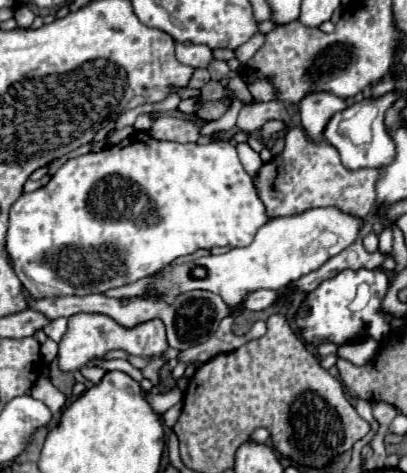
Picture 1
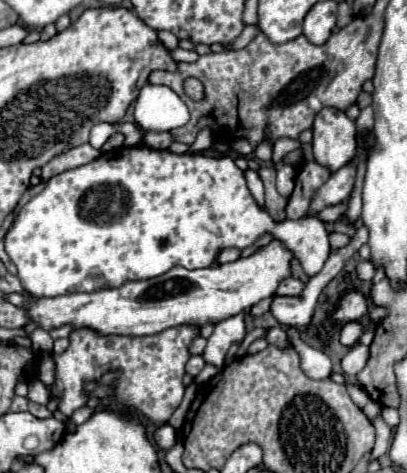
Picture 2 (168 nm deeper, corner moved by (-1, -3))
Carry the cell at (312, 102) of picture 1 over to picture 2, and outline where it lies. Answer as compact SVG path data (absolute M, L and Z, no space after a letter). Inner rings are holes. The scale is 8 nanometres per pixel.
M328 107L322 109L316 115L312 133L314 159L318 165L330 169L330 173L336 173L356 157L356 127L354 121L350 121L342 111Z

